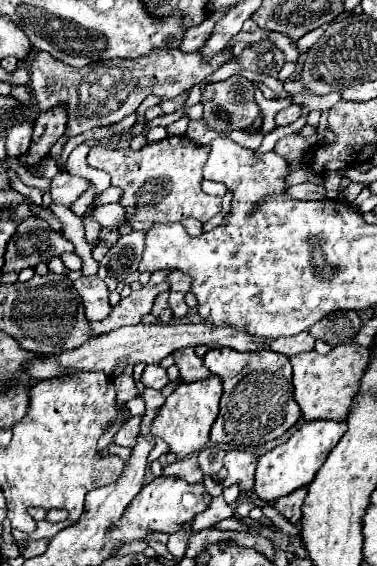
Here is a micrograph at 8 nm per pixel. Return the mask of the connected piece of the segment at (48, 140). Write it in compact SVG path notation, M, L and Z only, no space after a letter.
M52 107L48 111L42 111L34 121L34 137L28 155L22 155L20 161L24 165L38 163L44 155L48 155L50 147L64 135L64 127L68 121L68 113L62 107Z

